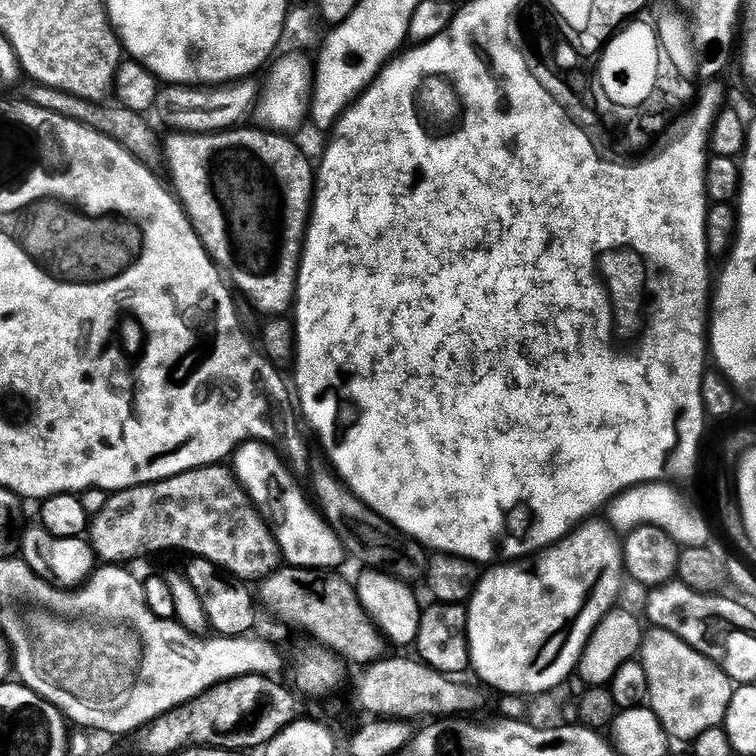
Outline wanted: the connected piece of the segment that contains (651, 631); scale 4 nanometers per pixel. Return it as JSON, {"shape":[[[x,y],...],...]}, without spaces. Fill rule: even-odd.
{"shape":[[[649,627],[640,643],[638,659],[646,672],[647,707],[662,722],[673,741],[694,742],[703,732],[723,725],[734,683],[719,663],[705,658],[670,630]]]}

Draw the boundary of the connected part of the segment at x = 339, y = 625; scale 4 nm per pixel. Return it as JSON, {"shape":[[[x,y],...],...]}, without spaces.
{"shape":[[[281,566],[269,576],[265,576],[258,588],[258,600],[265,604],[278,619],[289,624],[292,628],[301,628],[315,643],[322,644],[336,653],[341,660],[351,662],[353,660],[356,666],[367,666],[373,664],[376,660],[385,655],[384,644],[385,637],[379,628],[368,615],[358,598],[353,581],[343,580],[336,576],[332,570],[317,570],[315,568],[294,568],[291,566]]]}

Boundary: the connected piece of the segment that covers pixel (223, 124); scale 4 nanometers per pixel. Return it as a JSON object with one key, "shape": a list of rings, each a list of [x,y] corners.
{"shape":[[[249,78],[235,84],[222,84],[219,86],[189,86],[187,84],[169,84],[161,87],[156,93],[155,115],[160,115],[164,124],[177,128],[187,134],[211,134],[214,132],[229,131],[241,123],[244,115],[251,113],[258,103],[258,84],[255,79]]]}

